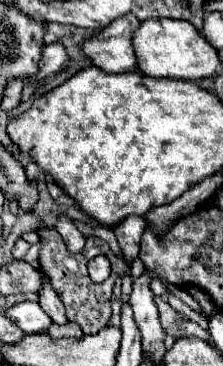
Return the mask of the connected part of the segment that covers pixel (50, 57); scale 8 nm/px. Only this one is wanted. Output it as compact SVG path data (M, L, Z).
M54 41L50 45L44 47L44 53L42 53L42 61L40 61L40 73L36 77L32 77L30 81L40 81L44 79L46 75L50 75L52 71L60 71L60 67L64 65L66 61L66 49L62 43Z

